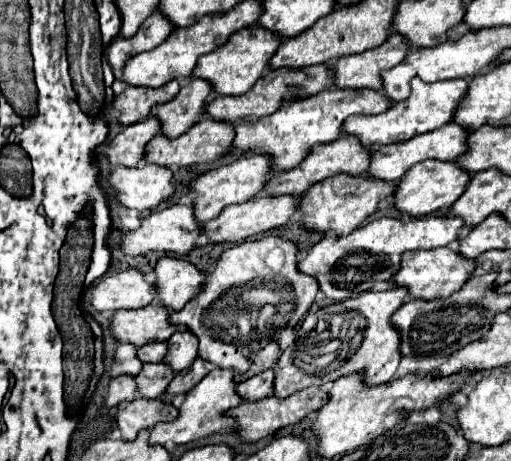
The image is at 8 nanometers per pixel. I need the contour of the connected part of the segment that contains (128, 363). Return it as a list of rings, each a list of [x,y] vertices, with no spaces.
[[[120,344],[116,348],[114,354],[114,364],[112,364],[112,372],[110,376],[120,376],[120,374],[130,374],[136,376],[136,372],[140,372],[140,368],[144,366],[144,362],[136,356],[138,348],[132,348],[132,344]]]

